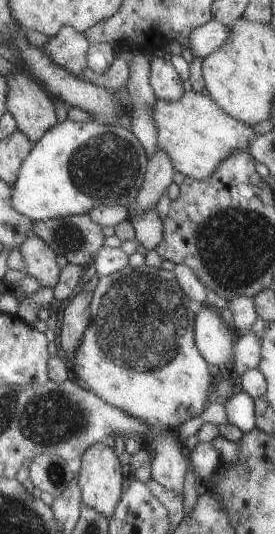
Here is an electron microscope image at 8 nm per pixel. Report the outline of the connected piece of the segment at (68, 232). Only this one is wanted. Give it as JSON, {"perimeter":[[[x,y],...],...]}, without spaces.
{"perimeter":[[[89,213],[34,221],[32,233],[46,241],[57,254],[66,256],[68,263],[80,265],[81,267],[91,265],[96,252],[104,246],[105,240],[102,227],[90,218]]]}

